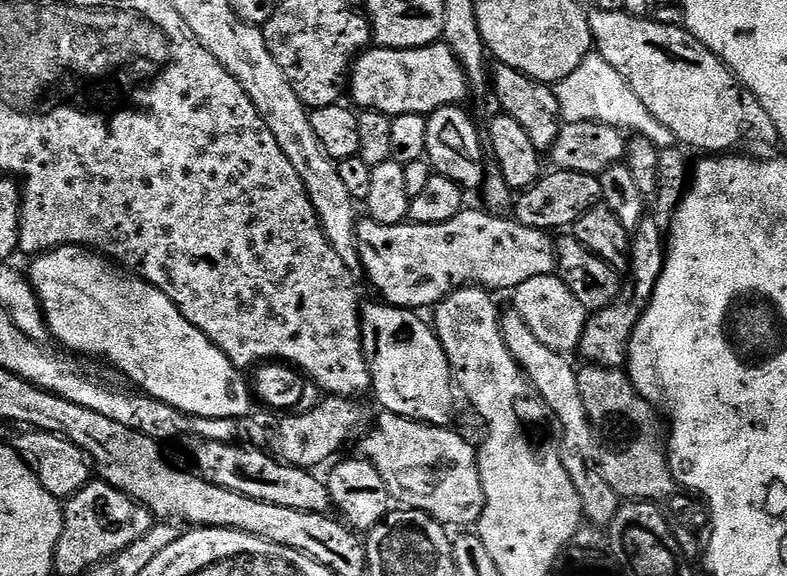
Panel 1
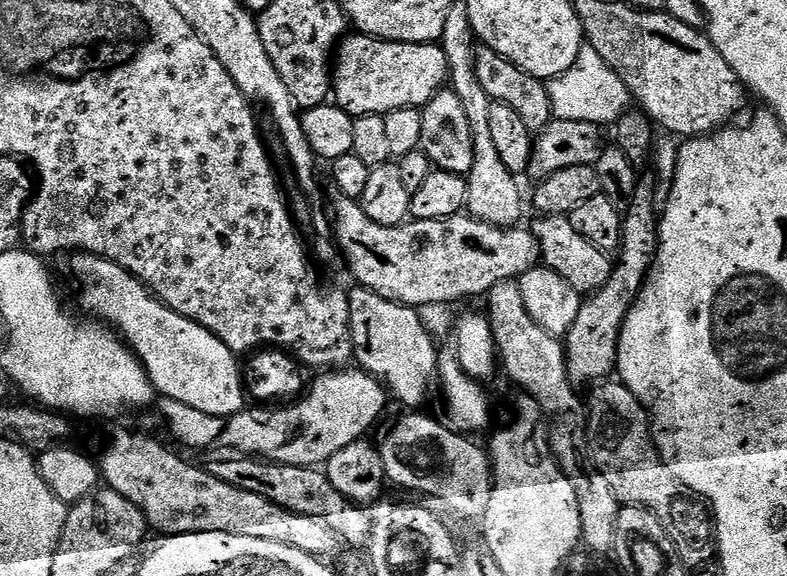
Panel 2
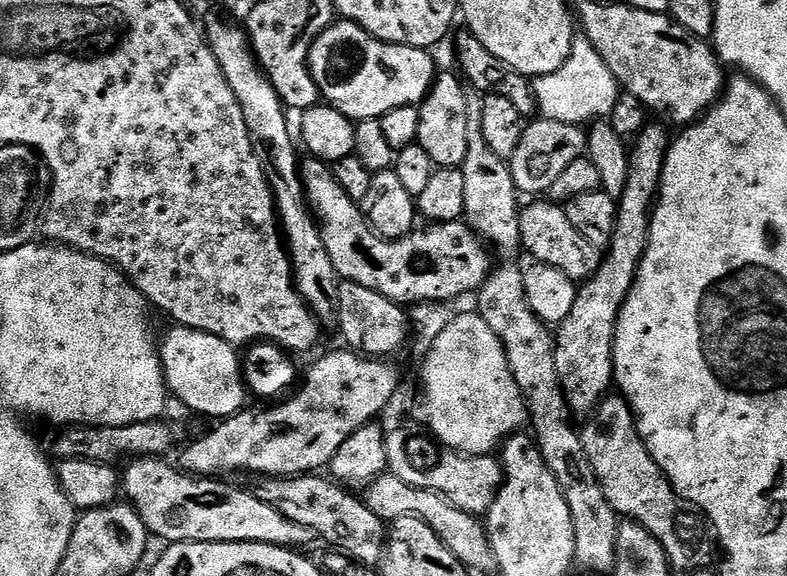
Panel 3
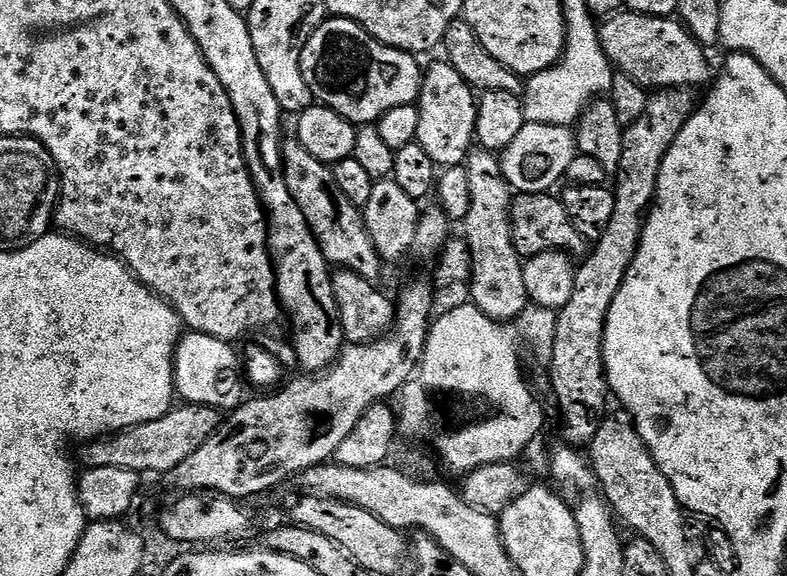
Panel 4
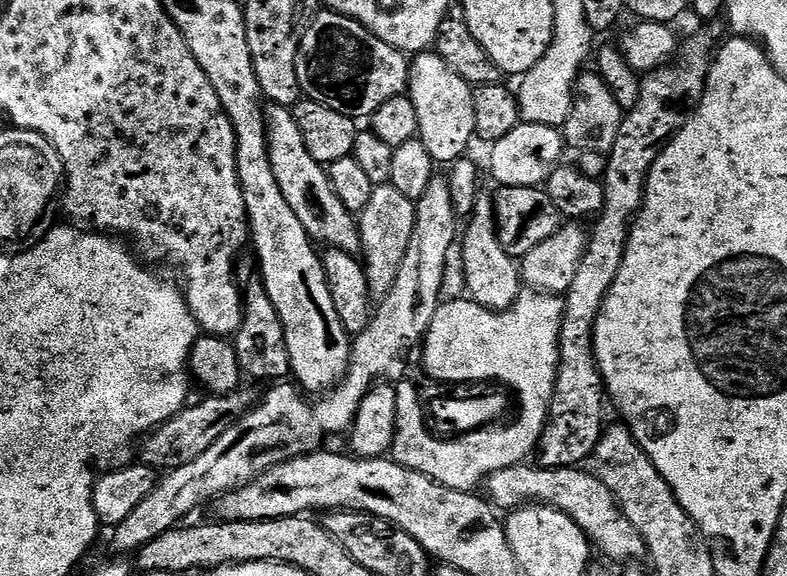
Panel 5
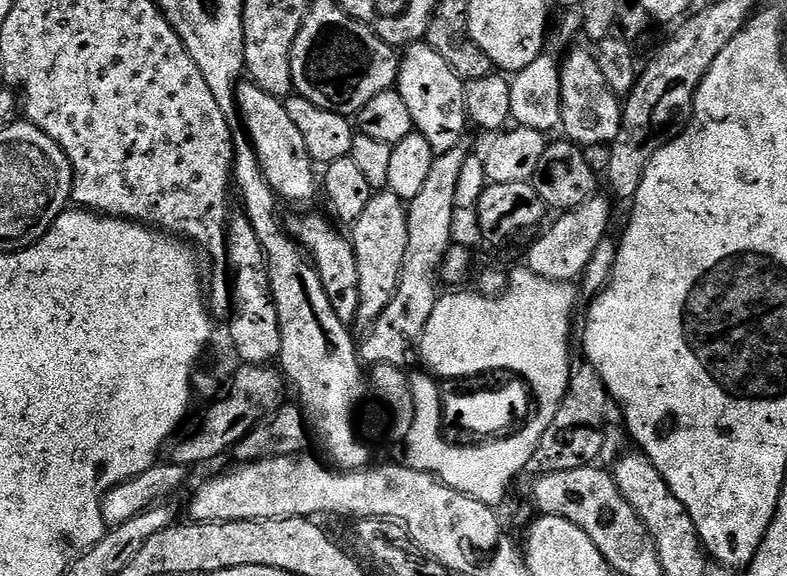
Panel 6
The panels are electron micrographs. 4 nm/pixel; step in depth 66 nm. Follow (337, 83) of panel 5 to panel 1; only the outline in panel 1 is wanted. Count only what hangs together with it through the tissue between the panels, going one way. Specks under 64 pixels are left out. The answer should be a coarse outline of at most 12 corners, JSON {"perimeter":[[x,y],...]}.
{"perimeter":[[447,44],[369,47],[351,103],[428,116],[469,99]]}

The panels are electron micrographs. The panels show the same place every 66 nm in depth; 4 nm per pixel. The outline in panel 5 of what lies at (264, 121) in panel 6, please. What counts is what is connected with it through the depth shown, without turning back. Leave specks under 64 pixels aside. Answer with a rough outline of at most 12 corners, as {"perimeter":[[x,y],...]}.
{"perimeter":[[265,107],[274,179],[317,245],[359,253],[357,217],[291,111]]}

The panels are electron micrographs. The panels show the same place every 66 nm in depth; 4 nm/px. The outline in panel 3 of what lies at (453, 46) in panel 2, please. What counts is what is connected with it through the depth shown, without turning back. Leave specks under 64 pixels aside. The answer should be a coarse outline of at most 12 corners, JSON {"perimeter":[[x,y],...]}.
{"perimeter":[[468,97],[463,219],[495,255],[521,255],[521,193]]}

